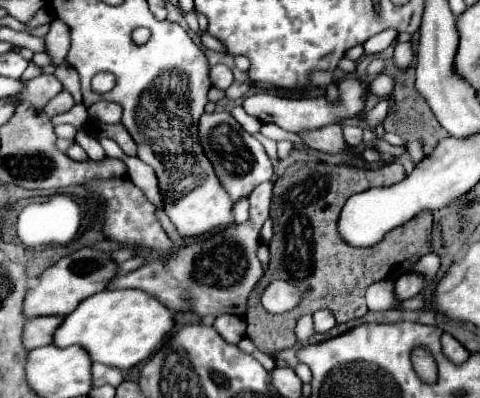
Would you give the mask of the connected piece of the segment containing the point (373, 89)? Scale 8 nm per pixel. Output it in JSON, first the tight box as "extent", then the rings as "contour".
{"extent":[368,74,395,97],"contour":[[[387,74],[378,75],[371,83],[368,85],[368,91],[370,94],[384,97],[391,95],[395,85],[395,79]]]}

